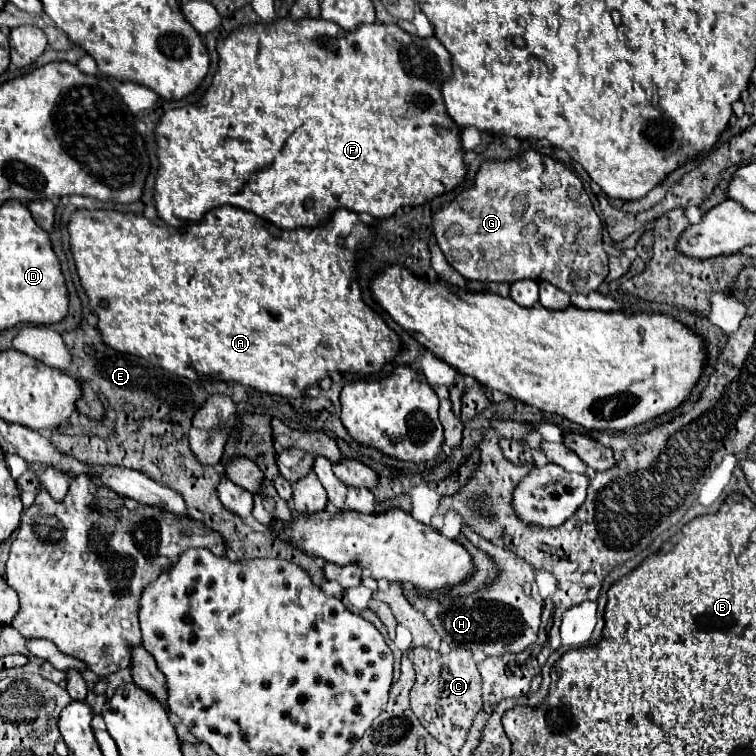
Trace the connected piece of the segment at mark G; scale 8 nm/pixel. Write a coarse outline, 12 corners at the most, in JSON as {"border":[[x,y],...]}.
{"border":[[558,160],[484,162],[432,218],[466,280],[608,276],[602,222]]}

